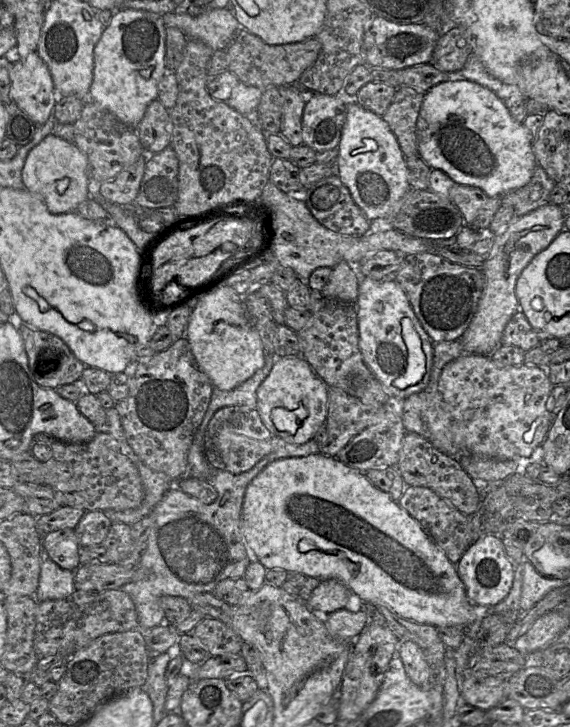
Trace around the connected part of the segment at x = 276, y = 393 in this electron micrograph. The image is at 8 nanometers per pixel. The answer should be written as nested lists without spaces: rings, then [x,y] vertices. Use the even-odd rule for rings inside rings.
[[[302,356],[277,358],[257,390],[256,410],[272,435],[291,444],[305,444],[325,424],[328,388]]]

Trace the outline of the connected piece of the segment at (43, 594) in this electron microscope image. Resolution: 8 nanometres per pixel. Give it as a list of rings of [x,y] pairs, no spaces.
[[[41,548],[40,575],[35,598],[38,602],[66,597],[75,591],[74,571],[57,565]]]

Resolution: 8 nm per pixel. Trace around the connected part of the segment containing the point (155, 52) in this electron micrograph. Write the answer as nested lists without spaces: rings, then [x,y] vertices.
[[[132,8],[117,9],[94,48],[89,99],[134,129],[148,105],[158,99],[158,84],[167,73],[165,29],[161,15]]]

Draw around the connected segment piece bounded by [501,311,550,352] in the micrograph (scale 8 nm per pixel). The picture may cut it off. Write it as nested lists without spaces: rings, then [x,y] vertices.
[[[519,311],[511,318],[511,320],[506,325],[502,335],[501,345],[516,346],[523,351],[528,352],[529,350],[539,346],[544,337],[550,336],[543,336],[543,334],[539,334],[536,330],[534,330],[525,315]]]

